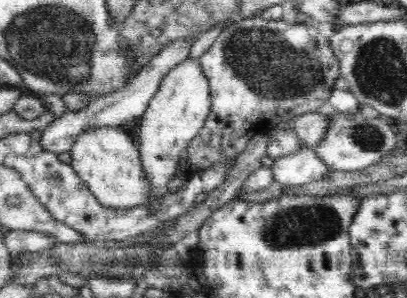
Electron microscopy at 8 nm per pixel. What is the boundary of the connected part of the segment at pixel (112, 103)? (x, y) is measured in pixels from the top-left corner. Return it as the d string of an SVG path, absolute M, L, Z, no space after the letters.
M174 41L170 45L166 45L158 55L152 58L148 63L145 63L144 68L132 81L126 82L122 89L110 93L110 95L98 97L94 101L90 101L84 108L75 111L66 111L59 118L47 127L43 132L42 137L38 140L42 149L47 153L60 154L69 152L74 147L80 133L84 133L90 129L109 125L109 127L117 127L128 125L134 118L140 118L144 115L146 108L149 106L150 100L156 95L161 87L161 83L165 79L165 75L170 70L174 69L178 64L181 64L184 59L190 55L190 45L194 41Z

